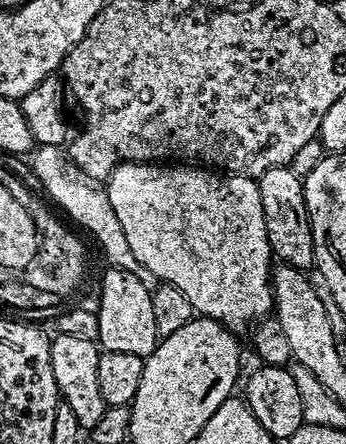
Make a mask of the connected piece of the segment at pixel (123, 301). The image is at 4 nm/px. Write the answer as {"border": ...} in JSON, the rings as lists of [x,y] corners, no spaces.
{"border":[[[113,266],[105,269],[102,276],[102,293],[98,296],[96,313],[99,322],[97,343],[107,352],[136,354],[143,358],[154,353],[159,342],[155,313],[152,311],[151,289],[135,278],[128,270]]]}

